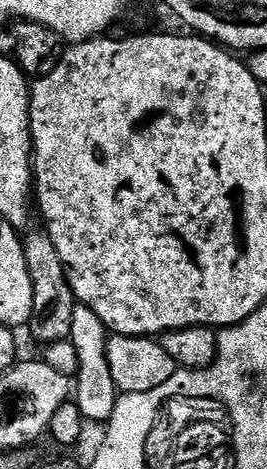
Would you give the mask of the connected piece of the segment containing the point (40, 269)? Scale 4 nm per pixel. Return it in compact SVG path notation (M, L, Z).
M27 230L22 239L24 261L32 277L32 317L28 324L28 331L31 331L42 345L61 343L70 338L72 313L76 306L74 290L71 289L66 276L64 261L60 261L60 253L56 253L56 245L52 245L49 231L34 230Z

